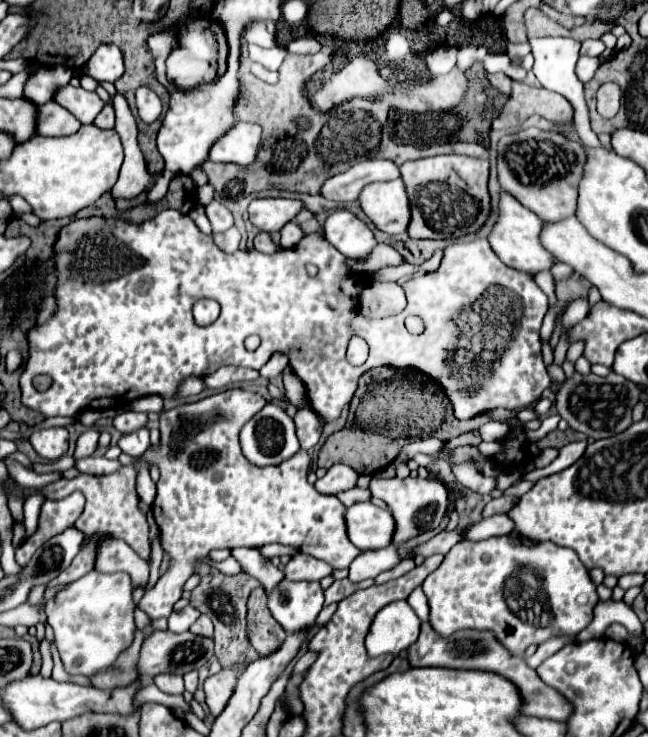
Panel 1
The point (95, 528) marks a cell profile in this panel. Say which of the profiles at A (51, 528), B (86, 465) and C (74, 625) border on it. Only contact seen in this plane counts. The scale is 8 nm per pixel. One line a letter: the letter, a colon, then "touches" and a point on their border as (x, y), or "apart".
A: touches (68, 495)
B: touches (101, 473)
C: touches (79, 577)

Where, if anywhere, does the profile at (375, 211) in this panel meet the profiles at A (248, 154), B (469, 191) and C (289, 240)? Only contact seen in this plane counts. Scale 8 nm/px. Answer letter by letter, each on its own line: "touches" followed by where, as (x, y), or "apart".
A: apart
B: touches (408, 201)
C: apart

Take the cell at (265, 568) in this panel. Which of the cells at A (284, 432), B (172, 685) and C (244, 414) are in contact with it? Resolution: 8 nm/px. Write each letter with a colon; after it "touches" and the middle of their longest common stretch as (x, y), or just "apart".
A: apart
B: apart
C: touches (245, 546)

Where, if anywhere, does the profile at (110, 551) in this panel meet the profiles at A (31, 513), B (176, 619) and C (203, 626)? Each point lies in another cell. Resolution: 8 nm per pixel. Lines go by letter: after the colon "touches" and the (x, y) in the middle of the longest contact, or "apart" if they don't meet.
A: apart
B: apart
C: apart

